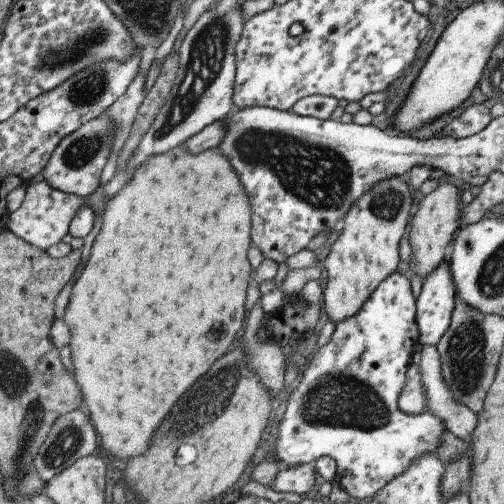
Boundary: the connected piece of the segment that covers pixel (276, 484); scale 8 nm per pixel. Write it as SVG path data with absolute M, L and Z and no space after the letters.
M311 463L289 468L281 467L268 487L275 492L295 492L303 496L311 488L314 480L315 471Z

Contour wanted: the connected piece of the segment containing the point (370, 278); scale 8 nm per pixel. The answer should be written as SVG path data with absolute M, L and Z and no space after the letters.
M390 178L376 182L354 205L350 206L336 229L340 235L329 248L323 262L327 280L322 286L322 308L330 322L338 322L360 311L377 285L396 272L398 244L411 214L411 192L404 179Z

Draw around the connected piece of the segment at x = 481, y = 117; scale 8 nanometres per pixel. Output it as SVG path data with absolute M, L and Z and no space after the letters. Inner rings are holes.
M472 105L457 118L449 120L449 124L435 136L445 135L454 139L468 137L483 130L491 119L487 107L484 105Z

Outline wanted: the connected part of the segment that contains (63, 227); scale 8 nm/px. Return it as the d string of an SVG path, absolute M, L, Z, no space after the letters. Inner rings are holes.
M47 181L33 184L29 182L25 186L25 195L19 208L8 213L6 226L15 236L45 251L48 246L57 244L61 237L68 232L69 221L79 207L91 209L91 206L84 202L84 198L57 190Z

